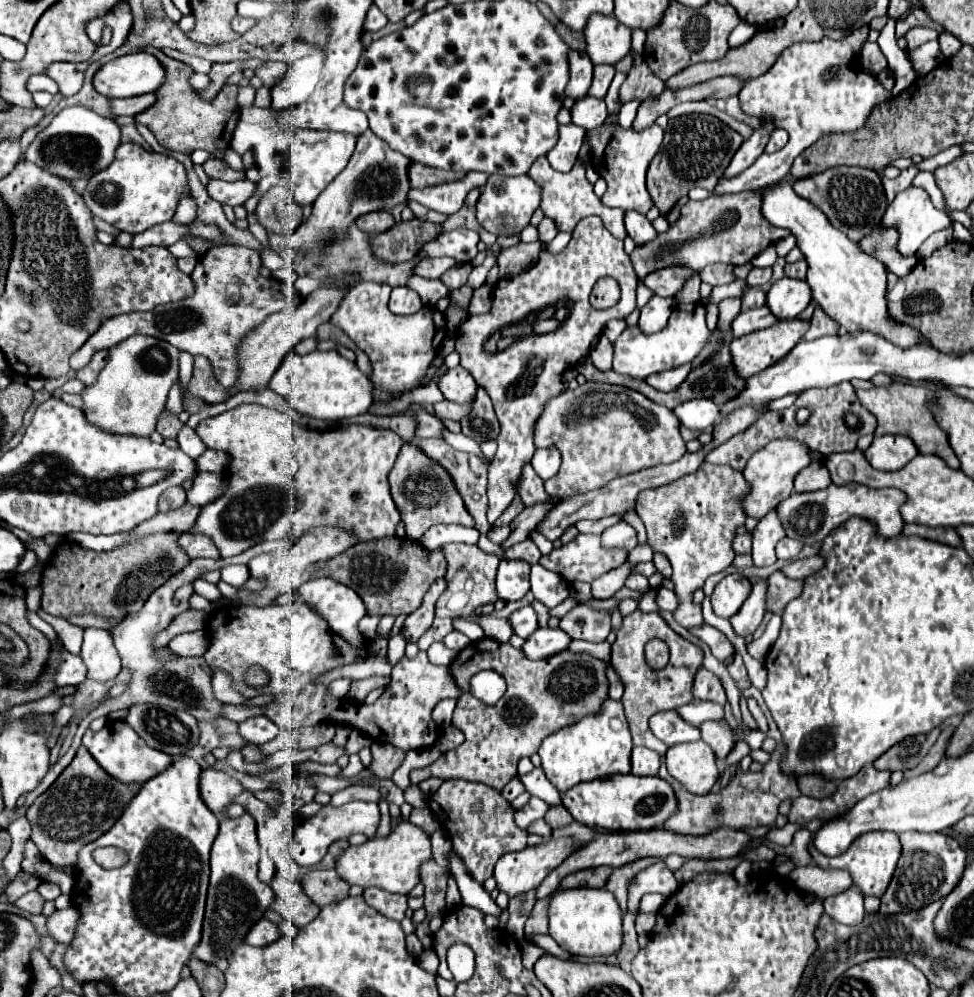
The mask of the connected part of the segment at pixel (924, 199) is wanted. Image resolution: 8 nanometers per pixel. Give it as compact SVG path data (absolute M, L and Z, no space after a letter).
M905 189L901 191L895 201L887 207L887 213L883 217L883 229L897 229L899 231L899 241L897 241L897 251L903 255L903 257L913 257L919 249L919 245L935 231L939 229L947 229L951 225L951 219L935 209L935 205L931 203L929 195L925 189Z

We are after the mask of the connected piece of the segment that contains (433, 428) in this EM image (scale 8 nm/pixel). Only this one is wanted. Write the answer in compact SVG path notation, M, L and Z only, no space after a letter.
M413 405L411 407L415 413L417 413L417 435L420 438L437 438L443 440L443 432L445 431L445 425L431 417L427 411L423 411L419 405Z

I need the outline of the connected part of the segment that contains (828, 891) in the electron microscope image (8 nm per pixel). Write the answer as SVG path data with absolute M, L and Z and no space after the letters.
M815 865L793 869L789 873L789 881L791 885L795 885L795 889L801 889L805 893L815 893L823 899L853 887L853 879L845 871L825 871Z

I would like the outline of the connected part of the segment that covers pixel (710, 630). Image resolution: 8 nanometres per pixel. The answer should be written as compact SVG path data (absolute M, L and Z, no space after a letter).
M703 625L699 629L691 629L691 633L695 637L699 637L701 641L705 641L711 649L711 653L719 659L719 661L727 661L731 655L735 655L735 647L731 645L731 641L721 633L717 631L715 627L711 625Z

